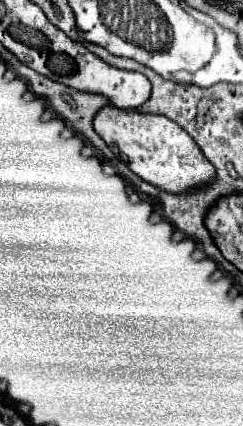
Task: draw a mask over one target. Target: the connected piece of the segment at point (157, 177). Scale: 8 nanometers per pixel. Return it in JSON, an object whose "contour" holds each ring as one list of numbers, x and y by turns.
{"contour":[[104,105,94,117,94,131,106,141,106,145,144,181,156,185,168,193,182,193,214,179,214,167,204,157,194,139,172,119,152,113,122,111,118,107]]}

